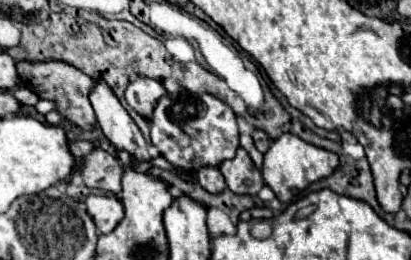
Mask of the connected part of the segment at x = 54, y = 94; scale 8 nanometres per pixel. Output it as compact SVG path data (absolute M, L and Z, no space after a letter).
M22 61L22 63L16 63L16 67L18 67L20 81L22 81L22 85L26 85L26 89L34 91L40 99L54 101L56 111L64 119L74 123L76 127L86 129L86 131L94 129L96 115L94 115L94 109L88 101L88 95L94 89L94 81L88 75L84 75L82 71L78 71L72 65L62 63L62 61L48 61L48 63L26 63L26 61Z

